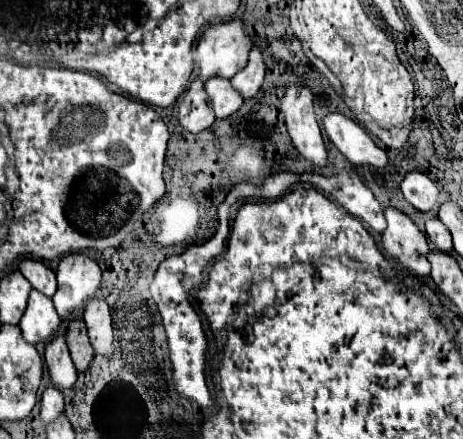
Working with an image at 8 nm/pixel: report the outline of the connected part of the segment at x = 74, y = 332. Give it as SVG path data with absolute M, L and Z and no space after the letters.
M71 321L65 339L67 339L67 347L69 347L69 353L71 353L75 369L79 373L87 371L87 367L93 361L93 347L89 343L85 323L83 321Z

